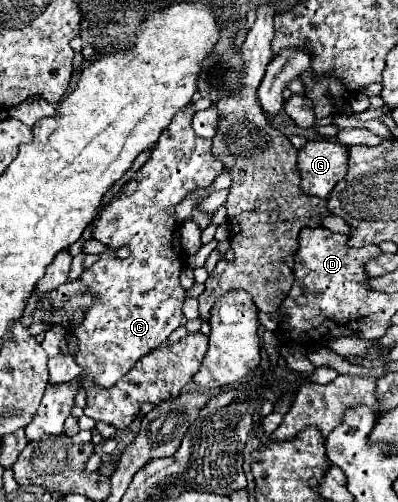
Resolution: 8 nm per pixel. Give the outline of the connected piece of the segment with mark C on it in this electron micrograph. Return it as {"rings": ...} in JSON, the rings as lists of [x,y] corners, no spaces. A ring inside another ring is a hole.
{"rings":[[[186,104],[186,108],[180,110],[172,118],[170,126],[160,134],[160,140],[154,146],[146,164],[126,184],[122,184],[122,188],[110,198],[108,206],[102,208],[98,220],[94,220],[94,224],[92,224],[92,238],[102,242],[106,246],[106,250],[100,254],[100,258],[90,268],[84,268],[84,272],[80,276],[80,280],[88,288],[88,292],[96,296],[96,302],[90,308],[86,308],[84,320],[70,330],[78,340],[74,362],[78,366],[82,366],[82,372],[72,382],[46,386],[46,392],[40,402],[40,408],[36,410],[36,416],[24,428],[30,442],[40,440],[44,434],[62,434],[64,420],[70,416],[70,412],[74,408],[74,398],[76,398],[78,390],[82,388],[84,378],[92,378],[96,382],[96,386],[100,386],[100,388],[112,388],[116,384],[116,380],[122,378],[142,356],[156,350],[160,344],[166,342],[166,338],[176,328],[186,324],[186,318],[182,314],[186,290],[180,286],[180,272],[186,266],[186,260],[180,255],[182,252],[182,242],[180,242],[182,222],[176,220],[174,208],[188,196],[188,192],[212,186],[216,176],[224,168],[222,162],[216,160],[212,154],[212,140],[200,138],[200,136],[196,136],[196,132],[192,132],[194,112],[196,110],[192,108],[192,104]],[[122,246],[130,248],[128,258],[116,256],[116,250]]]}

